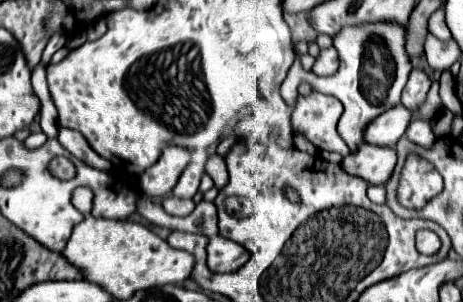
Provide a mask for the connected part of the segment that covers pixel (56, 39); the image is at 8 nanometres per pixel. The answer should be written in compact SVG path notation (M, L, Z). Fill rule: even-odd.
M52 34L50 38L48 38L48 44L46 44L46 48L44 48L44 52L42 52L42 64L46 68L51 62L51 57L56 50L60 50L64 46L64 36L62 34Z

